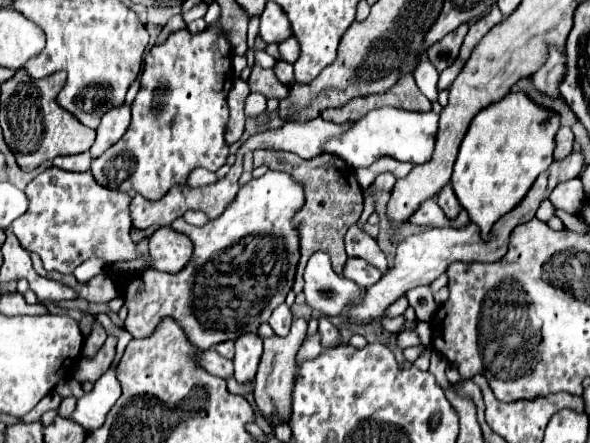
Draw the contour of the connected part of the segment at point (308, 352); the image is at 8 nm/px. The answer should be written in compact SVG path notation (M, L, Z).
M315 334L313 338L305 340L305 342L303 342L303 346L301 346L301 348L299 348L299 352L297 352L297 372L295 372L295 378L299 378L299 368L301 368L301 364L303 364L305 360L313 360L313 358L317 358L319 354L321 354L319 334Z

